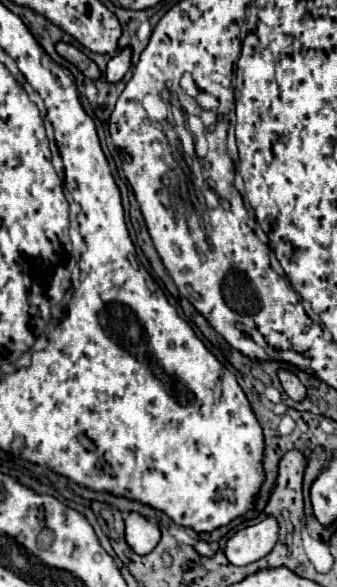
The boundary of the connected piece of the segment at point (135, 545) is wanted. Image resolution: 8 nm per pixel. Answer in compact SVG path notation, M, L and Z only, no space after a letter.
M130 513L126 519L126 543L138 553L148 555L160 543L160 527L146 521L138 513Z

